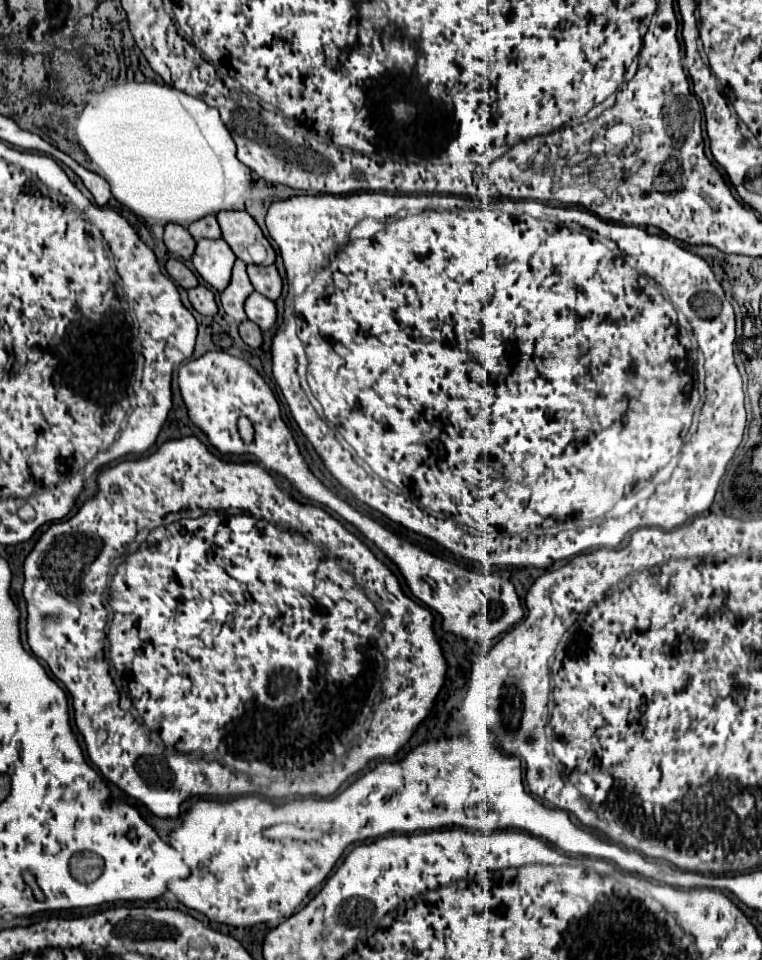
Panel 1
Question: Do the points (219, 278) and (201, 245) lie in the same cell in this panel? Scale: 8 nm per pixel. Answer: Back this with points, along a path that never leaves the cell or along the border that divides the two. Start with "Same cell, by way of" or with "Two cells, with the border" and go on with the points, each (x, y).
Same cell, by way of (220, 264)

